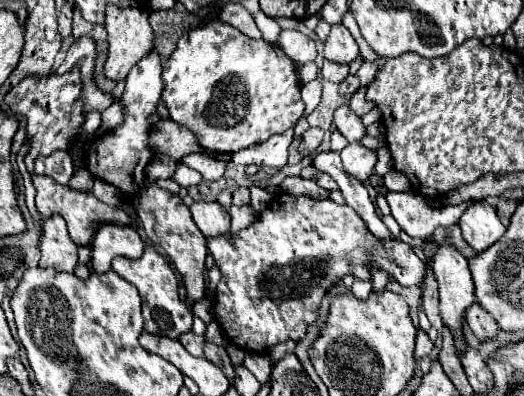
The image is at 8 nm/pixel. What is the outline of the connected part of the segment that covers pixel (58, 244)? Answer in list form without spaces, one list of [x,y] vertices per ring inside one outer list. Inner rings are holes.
[[[61,215],[47,217],[43,223],[39,267],[55,267],[57,271],[73,273],[79,263],[77,259],[77,245],[69,237],[65,219]]]

